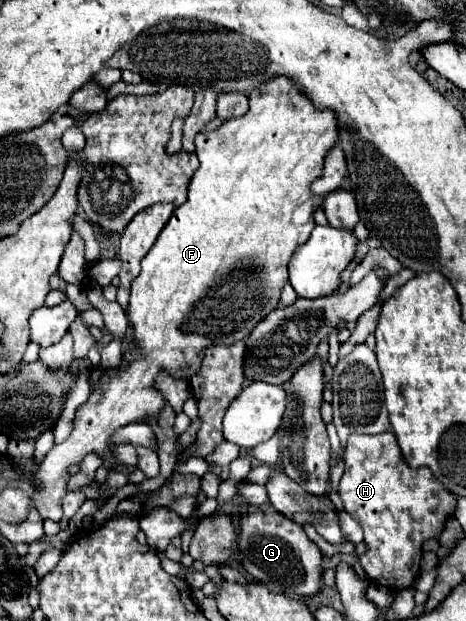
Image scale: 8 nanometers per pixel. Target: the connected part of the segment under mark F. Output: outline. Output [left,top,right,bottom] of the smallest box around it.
[33,76,337,520]

